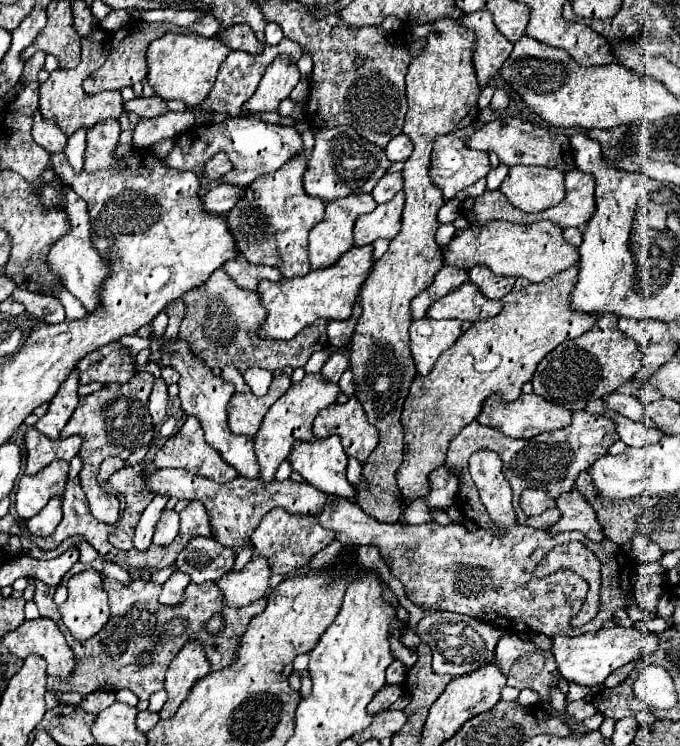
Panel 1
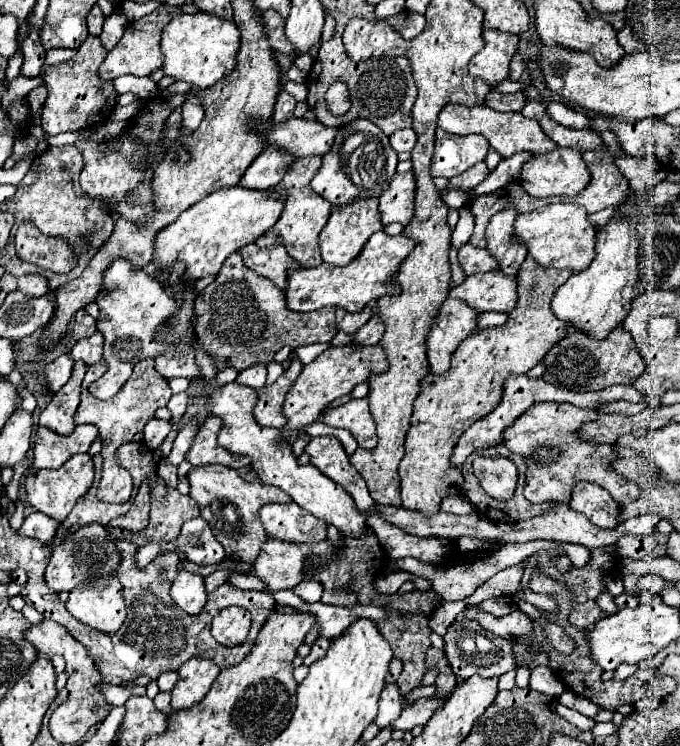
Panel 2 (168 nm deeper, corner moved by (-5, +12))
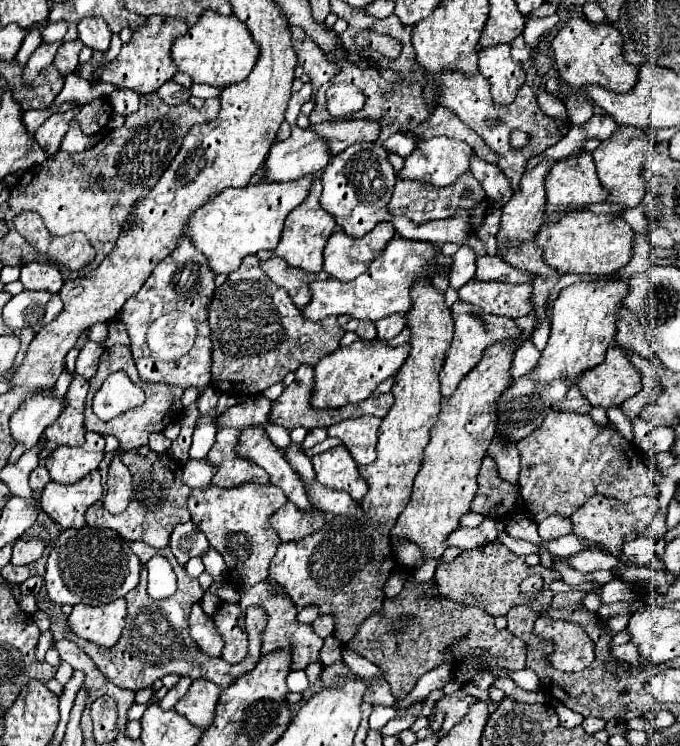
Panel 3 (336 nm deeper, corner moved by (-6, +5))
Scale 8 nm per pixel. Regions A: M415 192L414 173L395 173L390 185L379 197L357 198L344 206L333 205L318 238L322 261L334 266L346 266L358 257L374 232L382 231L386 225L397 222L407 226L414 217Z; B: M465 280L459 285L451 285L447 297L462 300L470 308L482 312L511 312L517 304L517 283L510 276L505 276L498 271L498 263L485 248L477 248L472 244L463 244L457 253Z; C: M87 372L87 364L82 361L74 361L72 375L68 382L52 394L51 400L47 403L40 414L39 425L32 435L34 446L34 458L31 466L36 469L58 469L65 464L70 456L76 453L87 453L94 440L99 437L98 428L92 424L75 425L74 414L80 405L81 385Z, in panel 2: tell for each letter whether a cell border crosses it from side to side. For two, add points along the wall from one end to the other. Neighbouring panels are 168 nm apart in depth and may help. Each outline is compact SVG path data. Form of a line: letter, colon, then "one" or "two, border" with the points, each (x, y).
A: two, border (379, 197), (377, 205), (378, 219), (384, 226)
B: two, border (496, 269), (478, 271), (465, 277)
C: two, border (39, 425), (49, 427), (61, 434), (70, 433), (75, 425)

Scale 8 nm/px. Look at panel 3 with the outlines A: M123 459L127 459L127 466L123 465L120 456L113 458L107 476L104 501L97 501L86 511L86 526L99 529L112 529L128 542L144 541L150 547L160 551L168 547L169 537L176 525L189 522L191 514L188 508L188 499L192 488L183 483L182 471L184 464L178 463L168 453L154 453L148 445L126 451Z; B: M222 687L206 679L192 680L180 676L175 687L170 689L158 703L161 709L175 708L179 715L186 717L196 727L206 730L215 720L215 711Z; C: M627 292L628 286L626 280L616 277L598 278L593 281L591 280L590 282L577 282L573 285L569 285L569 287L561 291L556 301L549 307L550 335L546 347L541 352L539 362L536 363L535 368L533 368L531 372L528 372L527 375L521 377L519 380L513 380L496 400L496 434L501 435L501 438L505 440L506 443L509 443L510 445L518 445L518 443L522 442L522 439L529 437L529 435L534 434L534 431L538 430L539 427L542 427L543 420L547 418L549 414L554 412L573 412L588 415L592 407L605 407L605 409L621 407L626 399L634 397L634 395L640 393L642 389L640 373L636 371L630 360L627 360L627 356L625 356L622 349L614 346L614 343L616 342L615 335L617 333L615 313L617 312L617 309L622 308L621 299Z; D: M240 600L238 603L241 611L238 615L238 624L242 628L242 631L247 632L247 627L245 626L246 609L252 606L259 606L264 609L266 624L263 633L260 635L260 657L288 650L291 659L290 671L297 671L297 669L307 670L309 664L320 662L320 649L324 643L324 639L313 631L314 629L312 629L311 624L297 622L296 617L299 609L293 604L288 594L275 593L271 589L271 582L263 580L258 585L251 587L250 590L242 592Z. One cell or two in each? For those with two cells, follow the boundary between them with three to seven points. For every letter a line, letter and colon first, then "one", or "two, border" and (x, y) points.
A: two, border (126, 466), (132, 478), (130, 500), (116, 513), (108, 510), (103, 505), (104, 501)
B: two, border (192, 680), (186, 692), (174, 704), (175, 707)
C: two, border (613, 346), (605, 352), (601, 362), (578, 379), (578, 389), (592, 406)
D: one

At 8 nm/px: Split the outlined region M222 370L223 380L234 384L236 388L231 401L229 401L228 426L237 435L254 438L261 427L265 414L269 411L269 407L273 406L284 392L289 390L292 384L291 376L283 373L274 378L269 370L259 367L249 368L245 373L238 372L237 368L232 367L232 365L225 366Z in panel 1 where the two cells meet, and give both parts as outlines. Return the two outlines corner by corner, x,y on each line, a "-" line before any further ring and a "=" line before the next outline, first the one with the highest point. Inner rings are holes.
225,366
221,377
226,382
234,384
236,390
233,393
228,406
228,426
237,435
251,436
254,438
261,427
265,414
269,407
289,390
292,379
287,374
281,374
271,381
269,391
265,396
255,396
245,383
244,373
238,372
237,368
=
259,367
249,368
244,373
245,383
249,385
253,394
259,398
267,394
273,378
269,370

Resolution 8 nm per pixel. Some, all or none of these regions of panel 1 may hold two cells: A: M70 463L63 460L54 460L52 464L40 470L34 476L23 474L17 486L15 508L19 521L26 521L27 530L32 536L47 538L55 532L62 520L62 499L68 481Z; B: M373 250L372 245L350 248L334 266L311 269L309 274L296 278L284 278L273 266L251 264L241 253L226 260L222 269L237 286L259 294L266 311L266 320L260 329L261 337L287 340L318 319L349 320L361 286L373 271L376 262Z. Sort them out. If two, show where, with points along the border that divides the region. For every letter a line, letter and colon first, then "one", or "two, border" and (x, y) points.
A: two, border (61, 500), (53, 497), (26, 521)
B: two, border (283, 277), (276, 281), (264, 279), (258, 285), (258, 292)

